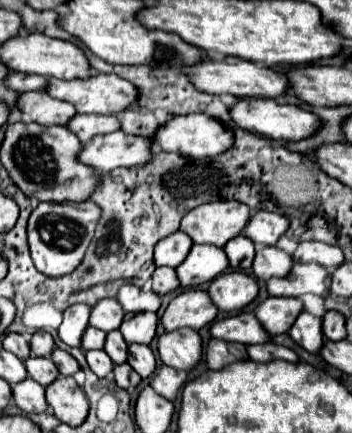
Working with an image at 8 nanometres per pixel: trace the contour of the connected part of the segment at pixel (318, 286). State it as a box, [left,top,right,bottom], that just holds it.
[266,263,330,297]

